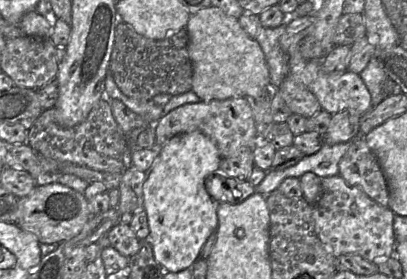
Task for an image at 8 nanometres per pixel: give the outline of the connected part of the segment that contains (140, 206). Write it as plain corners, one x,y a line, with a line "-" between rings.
129,167
124,171
118,187
120,201
117,207
121,215
144,210
143,187
147,177
148,172
137,170
134,167

